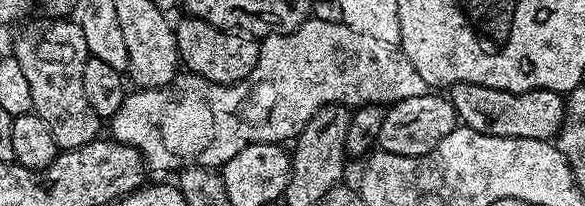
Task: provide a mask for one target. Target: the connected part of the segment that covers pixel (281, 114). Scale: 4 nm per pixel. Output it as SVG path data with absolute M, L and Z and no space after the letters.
M310 17L298 30L289 34L269 35L260 43L257 63L251 73L233 86L220 86L198 74L178 73L177 77L160 88L137 88L126 93L119 112L111 120L112 137L136 148L145 158L146 167L153 170L180 171L186 166L220 168L235 152L243 152L251 144L275 142L285 144L296 139L301 130L324 106L338 104L384 106L394 102L430 93L429 87L415 72L411 60L397 46L371 40L363 32L355 32L340 20L328 22L325 18Z

